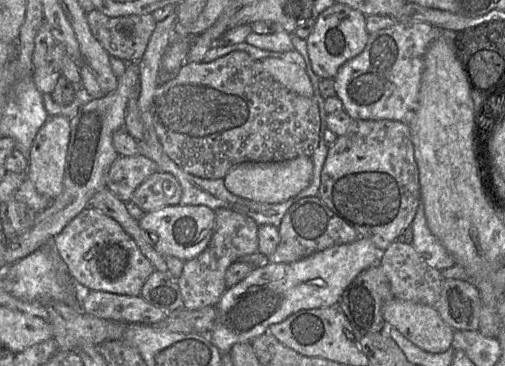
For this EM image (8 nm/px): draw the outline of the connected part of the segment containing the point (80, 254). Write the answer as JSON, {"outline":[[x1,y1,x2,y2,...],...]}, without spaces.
{"outline":[[92,207,83,209,53,238,53,242,69,273,92,291,140,296,142,286,155,271,121,225]]}

